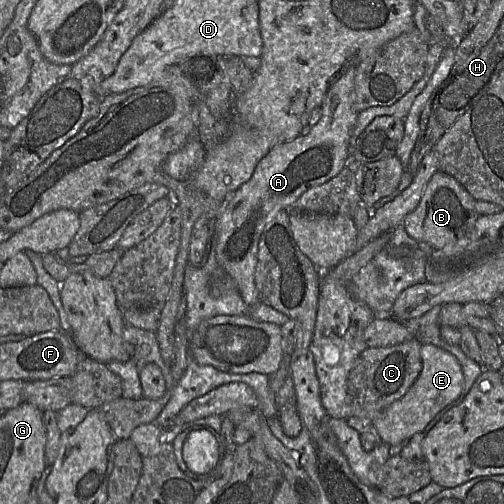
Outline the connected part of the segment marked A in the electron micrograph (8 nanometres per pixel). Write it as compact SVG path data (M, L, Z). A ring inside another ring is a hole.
M350 66L328 89L320 106L322 115L318 123L310 127L307 134L301 134L294 140L275 145L257 164L252 177L230 195L221 212L216 215L214 241L217 262L234 279L237 289L248 307L260 302L254 276L258 243L266 223L280 210L292 210L296 201L308 189L326 183L351 161L349 145L352 130L358 118L358 113L352 108L356 69L356 66Z

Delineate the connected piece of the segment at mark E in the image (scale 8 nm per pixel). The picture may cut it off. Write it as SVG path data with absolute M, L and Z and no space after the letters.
M421 344L422 370L411 388L400 399L380 411L371 421L381 440L388 445L406 443L462 393L464 375L457 358L433 344Z

